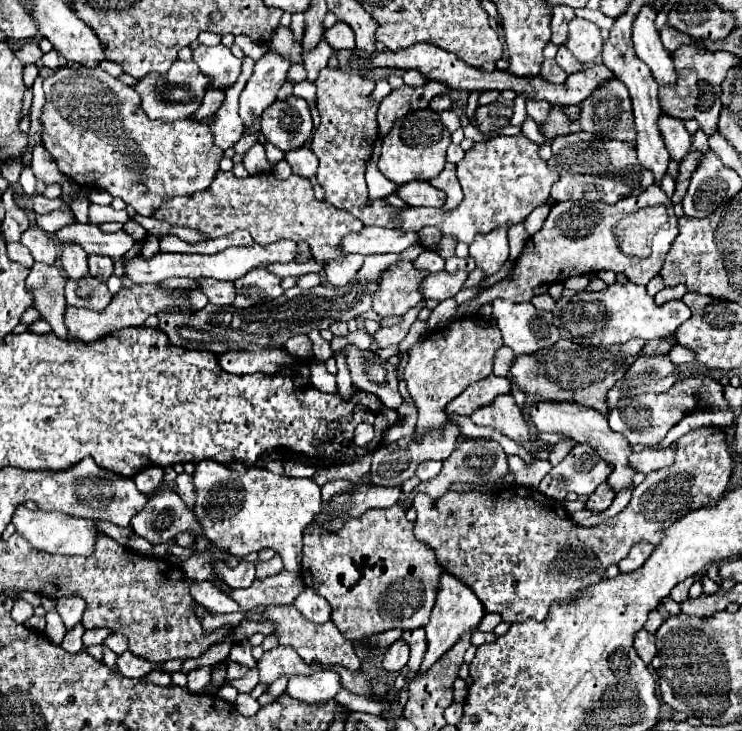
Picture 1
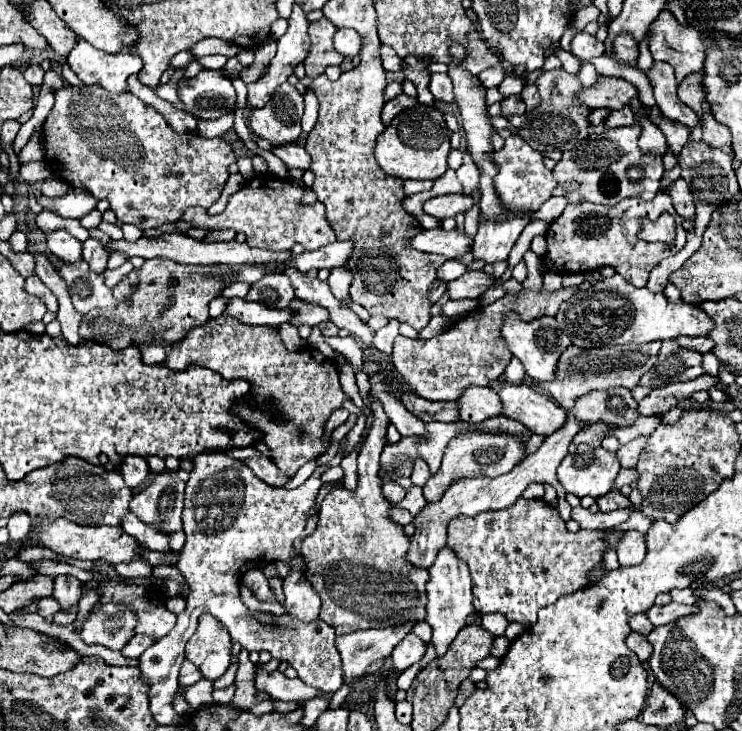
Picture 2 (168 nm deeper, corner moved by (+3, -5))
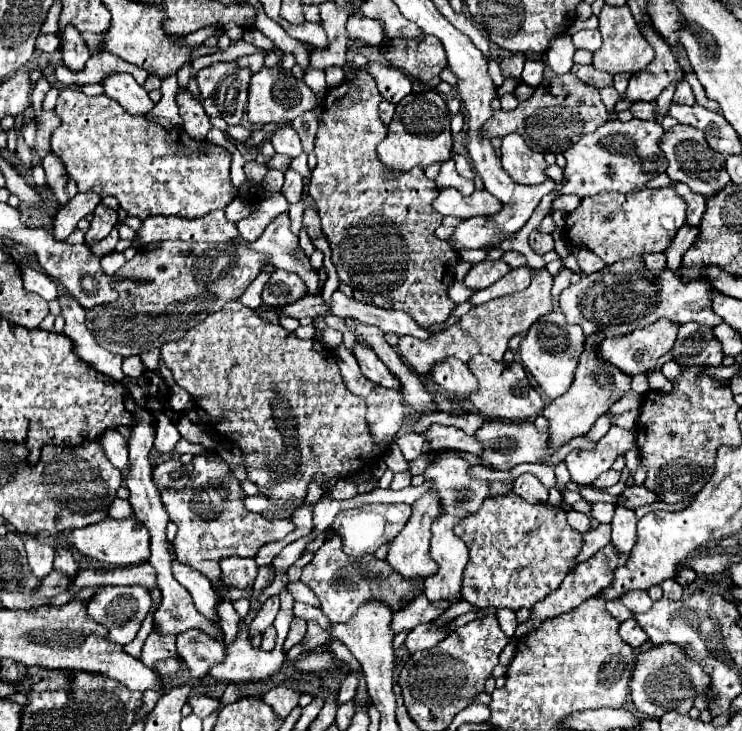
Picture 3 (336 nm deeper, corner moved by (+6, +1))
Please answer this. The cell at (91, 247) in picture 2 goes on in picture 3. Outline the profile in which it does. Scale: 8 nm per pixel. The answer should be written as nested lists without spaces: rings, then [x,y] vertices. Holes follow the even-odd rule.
[[[97,204],[91,220],[91,228],[85,234],[85,244],[93,244],[103,240],[115,226],[117,226],[117,210],[107,208],[105,204]]]

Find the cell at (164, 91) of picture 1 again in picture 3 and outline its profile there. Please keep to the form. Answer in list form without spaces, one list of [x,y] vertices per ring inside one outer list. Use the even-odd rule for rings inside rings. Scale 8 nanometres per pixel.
[[[217,62],[203,68],[197,74],[197,84],[201,88],[201,104],[209,118],[223,118],[227,124],[241,124],[245,106],[247,106],[247,84],[251,78],[251,70],[239,68],[237,62]]]

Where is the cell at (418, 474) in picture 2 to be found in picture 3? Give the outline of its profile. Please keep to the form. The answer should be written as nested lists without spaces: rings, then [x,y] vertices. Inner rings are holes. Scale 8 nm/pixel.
[[[407,432],[407,434],[399,436],[397,446],[401,448],[401,452],[403,452],[403,456],[405,456],[407,462],[411,462],[411,460],[415,460],[415,458],[421,456],[423,440],[425,440],[425,438],[423,438],[421,434],[415,434],[415,432]]]

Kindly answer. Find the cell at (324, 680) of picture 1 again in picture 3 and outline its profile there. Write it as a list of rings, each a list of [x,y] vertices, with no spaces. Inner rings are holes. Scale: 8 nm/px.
[[[241,598],[235,604],[235,612],[239,614],[239,634],[233,644],[227,644],[225,648],[225,660],[219,664],[213,664],[209,674],[223,682],[257,682],[273,676],[281,668],[281,654],[283,642],[277,638],[277,644],[271,652],[265,652],[261,648],[253,648],[247,634],[247,600]]]

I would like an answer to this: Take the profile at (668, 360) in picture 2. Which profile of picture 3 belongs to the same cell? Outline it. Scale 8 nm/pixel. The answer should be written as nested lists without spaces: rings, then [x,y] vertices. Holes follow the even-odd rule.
[[[695,322],[683,324],[679,328],[679,336],[671,352],[675,354],[677,364],[721,366],[723,362],[723,348],[713,334],[713,328]]]

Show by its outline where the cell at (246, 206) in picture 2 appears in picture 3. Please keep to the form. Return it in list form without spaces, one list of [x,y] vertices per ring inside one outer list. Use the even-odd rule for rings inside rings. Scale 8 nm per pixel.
[[[307,208],[307,210],[303,212],[303,226],[307,228],[307,232],[309,232],[311,238],[315,238],[315,236],[321,234],[321,224],[319,224],[319,214],[317,214],[317,210]]]

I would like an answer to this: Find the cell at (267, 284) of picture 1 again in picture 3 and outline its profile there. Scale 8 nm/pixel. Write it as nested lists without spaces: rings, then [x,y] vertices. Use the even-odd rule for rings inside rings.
[[[275,270],[263,290],[263,302],[271,306],[287,306],[303,296],[307,296],[307,286],[301,276],[285,270]]]

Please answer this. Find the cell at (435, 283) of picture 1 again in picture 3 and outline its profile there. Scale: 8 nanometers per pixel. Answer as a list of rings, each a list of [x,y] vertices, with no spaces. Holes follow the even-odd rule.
[[[485,260],[485,262],[479,262],[467,274],[465,286],[473,288],[473,290],[483,290],[483,288],[491,286],[493,282],[497,282],[499,278],[503,278],[509,270],[511,270],[511,266],[505,264],[503,260],[495,260],[495,262]]]

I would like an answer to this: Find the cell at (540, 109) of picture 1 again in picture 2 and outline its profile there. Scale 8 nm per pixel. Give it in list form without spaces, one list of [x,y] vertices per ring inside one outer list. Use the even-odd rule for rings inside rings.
[[[530,84],[530,86],[526,86],[524,90],[522,90],[522,100],[526,102],[526,110],[530,112],[530,110],[534,110],[538,104],[540,104],[540,94],[538,94],[538,90],[536,90],[536,86],[534,84]]]

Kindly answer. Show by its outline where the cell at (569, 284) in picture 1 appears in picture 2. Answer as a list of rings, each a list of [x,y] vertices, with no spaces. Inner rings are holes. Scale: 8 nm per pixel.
[[[578,286],[560,288],[556,292],[522,290],[520,294],[504,294],[494,304],[480,306],[478,310],[470,312],[468,316],[458,320],[450,330],[438,334],[436,338],[414,340],[398,336],[394,340],[394,352],[392,352],[394,368],[402,376],[404,384],[412,394],[432,402],[458,400],[464,394],[464,390],[468,390],[470,386],[488,386],[508,366],[512,354],[500,336],[504,314],[516,312],[524,320],[534,320],[540,316],[556,316],[560,304],[572,298],[576,292]]]

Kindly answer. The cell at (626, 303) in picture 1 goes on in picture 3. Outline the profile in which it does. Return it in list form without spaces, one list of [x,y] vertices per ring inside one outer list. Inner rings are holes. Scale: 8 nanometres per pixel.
[[[631,256],[619,260],[603,270],[581,276],[579,284],[569,286],[561,294],[561,312],[567,316],[569,324],[579,324],[585,336],[599,332],[603,336],[621,336],[637,326],[645,328],[661,318],[675,320],[677,324],[697,322],[707,326],[717,326],[723,320],[711,310],[713,288],[705,278],[695,278],[683,282],[677,272],[665,268],[659,274],[651,274],[645,266],[645,260]]]

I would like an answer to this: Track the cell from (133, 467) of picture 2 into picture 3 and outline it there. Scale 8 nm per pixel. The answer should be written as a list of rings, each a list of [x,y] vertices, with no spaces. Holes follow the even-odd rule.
[[[109,430],[109,432],[101,434],[99,442],[101,442],[103,452],[109,458],[109,462],[115,468],[119,468],[121,472],[127,472],[127,464],[129,464],[129,458],[127,458],[127,440],[117,430]]]

